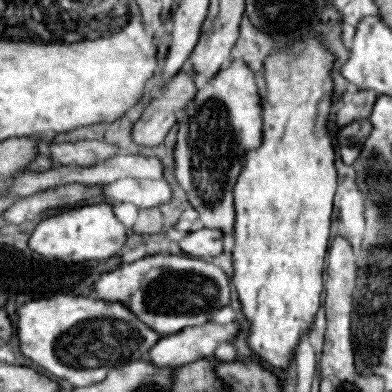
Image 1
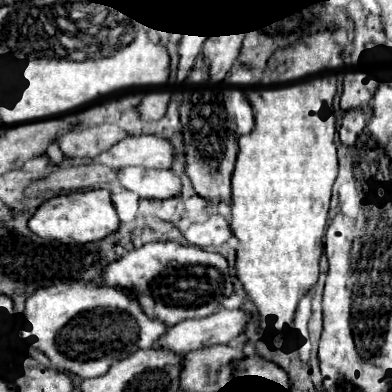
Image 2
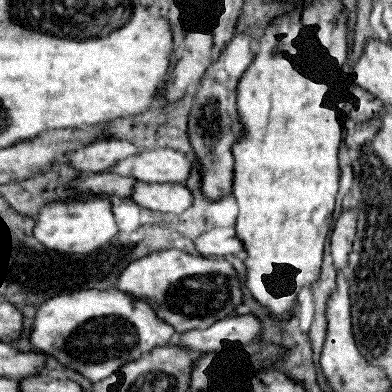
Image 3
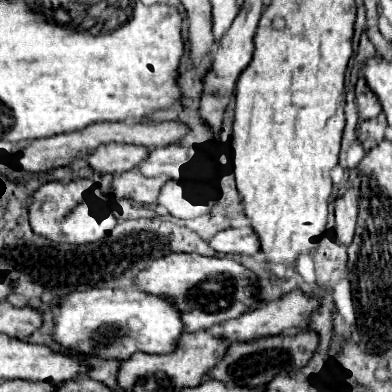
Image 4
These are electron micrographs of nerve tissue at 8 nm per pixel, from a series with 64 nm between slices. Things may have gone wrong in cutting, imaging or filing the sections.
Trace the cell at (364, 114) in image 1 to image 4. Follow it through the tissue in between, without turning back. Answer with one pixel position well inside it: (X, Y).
(370, 108)

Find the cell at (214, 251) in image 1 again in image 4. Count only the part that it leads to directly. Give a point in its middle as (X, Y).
(230, 241)

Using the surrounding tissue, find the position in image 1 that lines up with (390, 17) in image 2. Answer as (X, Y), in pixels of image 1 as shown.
(387, 2)

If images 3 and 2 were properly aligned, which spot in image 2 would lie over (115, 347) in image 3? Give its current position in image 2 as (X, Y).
(114, 340)

